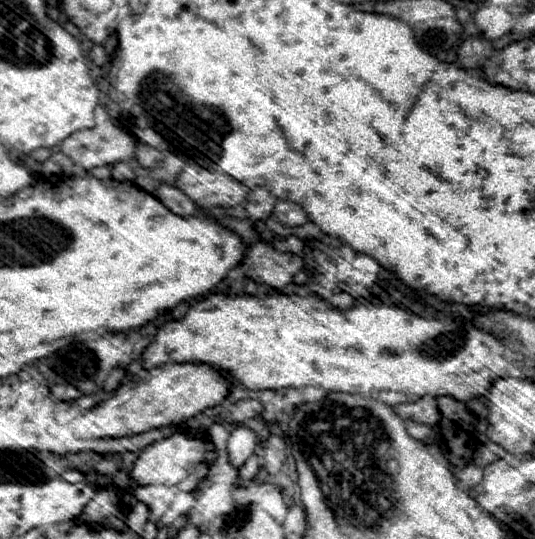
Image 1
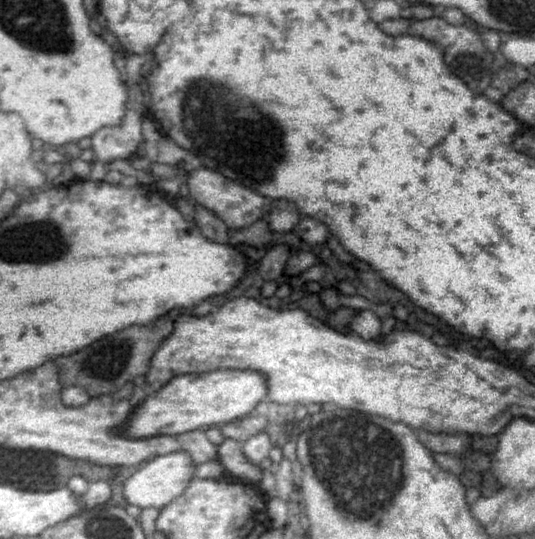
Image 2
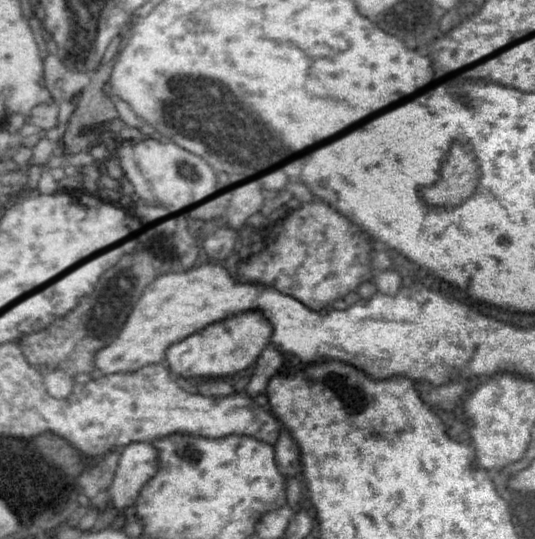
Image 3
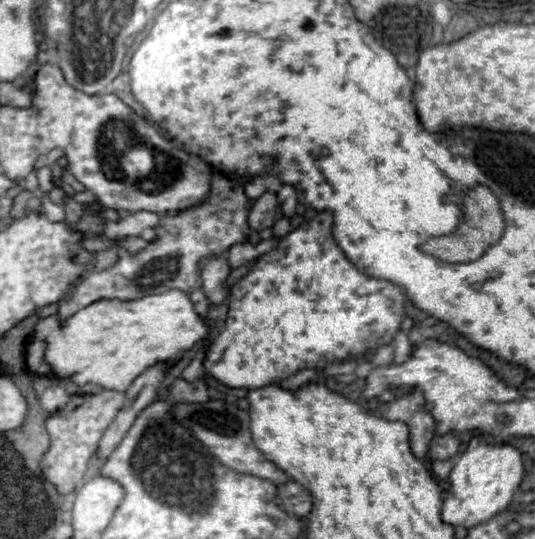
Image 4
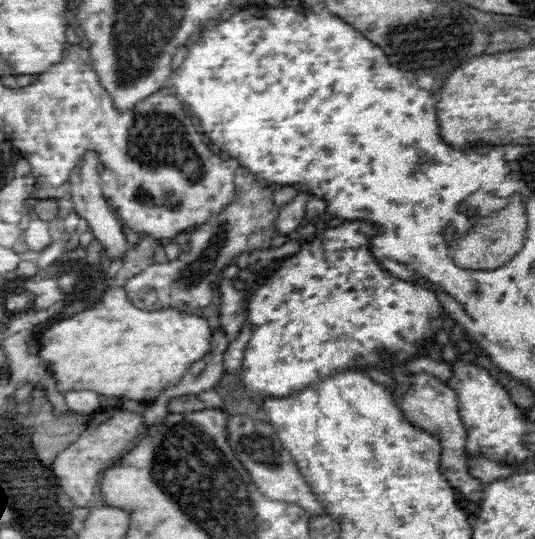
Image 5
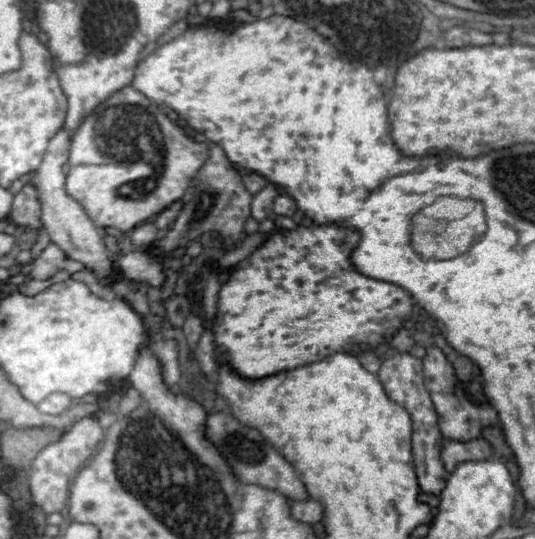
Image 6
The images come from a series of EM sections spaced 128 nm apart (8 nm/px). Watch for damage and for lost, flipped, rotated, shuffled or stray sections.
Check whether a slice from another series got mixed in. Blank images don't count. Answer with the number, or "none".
none

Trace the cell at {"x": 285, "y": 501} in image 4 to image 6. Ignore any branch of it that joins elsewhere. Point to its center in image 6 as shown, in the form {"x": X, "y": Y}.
{"x": 308, "y": 512}

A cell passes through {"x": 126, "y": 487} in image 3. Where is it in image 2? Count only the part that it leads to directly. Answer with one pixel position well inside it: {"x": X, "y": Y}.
{"x": 163, "y": 478}

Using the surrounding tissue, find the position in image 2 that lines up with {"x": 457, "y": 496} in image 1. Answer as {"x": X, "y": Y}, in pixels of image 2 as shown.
{"x": 466, "y": 523}

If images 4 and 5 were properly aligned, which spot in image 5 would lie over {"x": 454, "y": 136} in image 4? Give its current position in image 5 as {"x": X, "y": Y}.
{"x": 492, "y": 143}

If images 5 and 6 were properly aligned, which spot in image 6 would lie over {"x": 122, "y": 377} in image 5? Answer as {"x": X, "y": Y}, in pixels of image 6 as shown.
{"x": 89, "y": 371}

